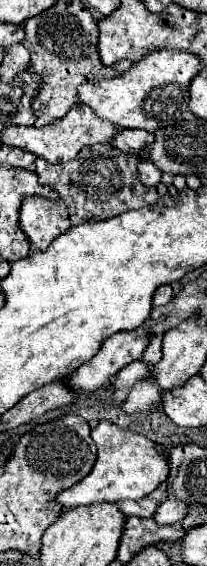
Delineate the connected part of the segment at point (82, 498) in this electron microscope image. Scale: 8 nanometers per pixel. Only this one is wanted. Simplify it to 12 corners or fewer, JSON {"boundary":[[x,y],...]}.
{"boundary":[[110,421],[92,429],[98,459],[56,501],[66,509],[142,499],[168,457]]}

